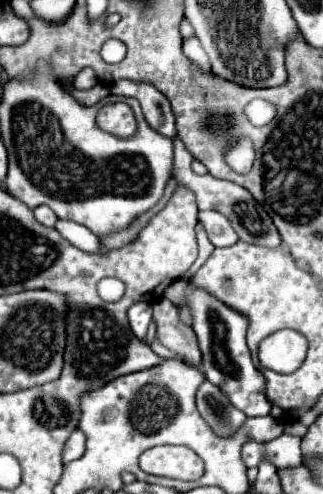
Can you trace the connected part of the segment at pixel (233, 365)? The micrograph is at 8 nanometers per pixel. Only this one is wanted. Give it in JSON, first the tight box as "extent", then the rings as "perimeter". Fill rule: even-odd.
{"extent":[164,279,270,417],"perimeter":[[[176,279],[172,285],[164,289],[164,297],[178,307],[182,307],[184,303],[188,305],[202,351],[200,369],[204,371],[206,379],[218,385],[228,395],[230,403],[236,405],[240,411],[244,411],[246,417],[268,415],[270,403],[264,393],[264,377],[254,367],[246,345],[246,325],[248,325],[246,315],[238,313],[236,309],[230,309],[226,303],[206,293],[206,289],[194,289],[194,285],[190,285],[190,279]]]}

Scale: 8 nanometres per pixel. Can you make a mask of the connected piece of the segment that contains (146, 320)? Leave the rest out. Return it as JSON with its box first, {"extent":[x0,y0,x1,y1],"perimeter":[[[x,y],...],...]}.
{"extent":[128,303,152,341],"perimeter":[[[134,303],[130,309],[128,309],[128,319],[130,319],[130,329],[132,333],[144,341],[146,337],[146,331],[148,331],[148,325],[152,321],[152,307],[150,303]]]}

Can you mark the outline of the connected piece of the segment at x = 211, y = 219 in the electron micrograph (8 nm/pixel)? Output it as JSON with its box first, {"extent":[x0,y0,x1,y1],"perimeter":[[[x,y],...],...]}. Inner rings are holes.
{"extent":[200,211,238,247],"perimeter":[[[206,211],[206,213],[200,213],[200,221],[204,223],[204,229],[208,233],[208,239],[210,241],[216,241],[216,247],[218,245],[234,245],[238,241],[238,235],[232,231],[230,223],[226,221],[226,217],[218,211]]]}

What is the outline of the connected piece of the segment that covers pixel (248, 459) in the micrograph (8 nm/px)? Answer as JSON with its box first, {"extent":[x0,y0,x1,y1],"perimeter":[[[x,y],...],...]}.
{"extent":[242,441,264,467],"perimeter":[[[246,441],[242,445],[242,461],[246,467],[256,467],[262,459],[262,451],[264,451],[264,445],[256,443],[256,441]]]}

